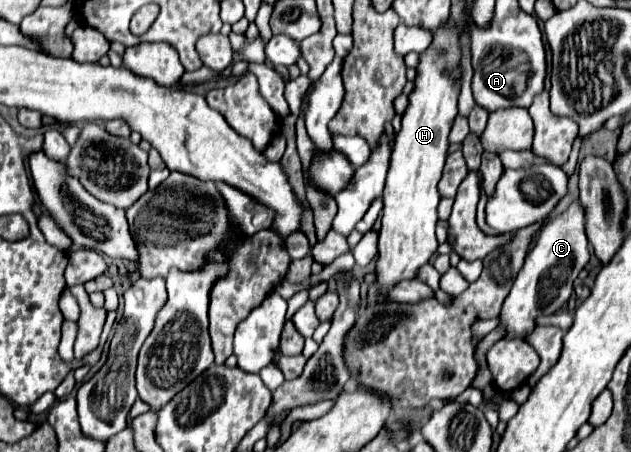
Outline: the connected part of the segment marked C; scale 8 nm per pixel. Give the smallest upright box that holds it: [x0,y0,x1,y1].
[501,201,589,337]

